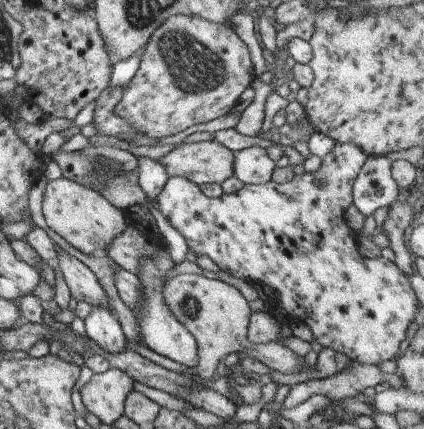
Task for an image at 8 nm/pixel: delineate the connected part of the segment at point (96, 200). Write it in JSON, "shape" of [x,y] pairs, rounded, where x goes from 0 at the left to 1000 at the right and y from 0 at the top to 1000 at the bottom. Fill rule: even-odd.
{"shape":[[[137,413],[106,431],[97,494],[108,527],[156,559],[170,578],[217,597],[243,590],[252,573],[297,531],[297,497],[255,473],[236,450],[182,424]]]}

